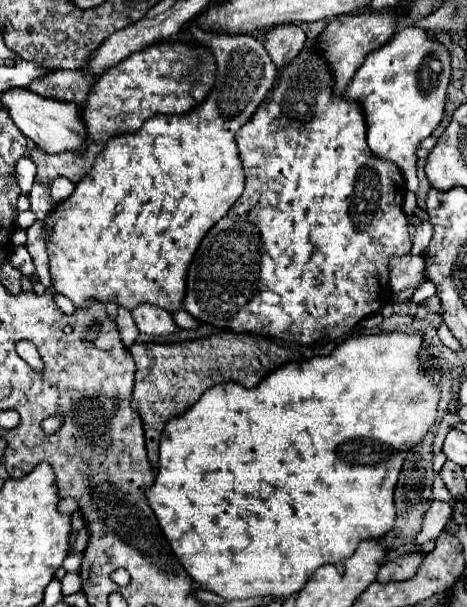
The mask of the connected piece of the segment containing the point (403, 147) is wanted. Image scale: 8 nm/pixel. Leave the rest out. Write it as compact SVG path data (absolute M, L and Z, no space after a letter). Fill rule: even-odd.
M409 26L395 34L389 44L371 52L343 92L347 100L363 108L371 154L395 162L411 192L417 190L417 148L443 118L449 80L451 56L447 48L429 38L421 28Z

